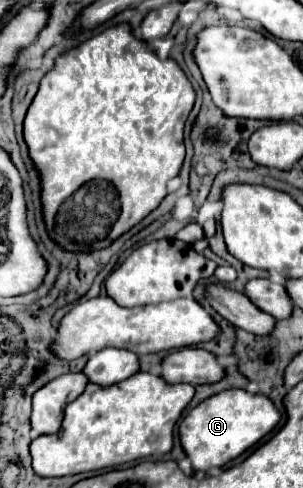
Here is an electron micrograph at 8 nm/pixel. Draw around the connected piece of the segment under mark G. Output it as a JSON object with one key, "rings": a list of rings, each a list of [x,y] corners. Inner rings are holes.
{"rings":[[[231,388],[195,406],[189,416],[185,416],[185,420],[181,422],[179,438],[185,454],[193,464],[193,470],[207,472],[213,466],[221,468],[229,460],[241,456],[247,448],[267,436],[279,424],[279,420],[281,414],[271,402],[271,398],[263,398],[263,394],[249,394],[241,388]]]}

